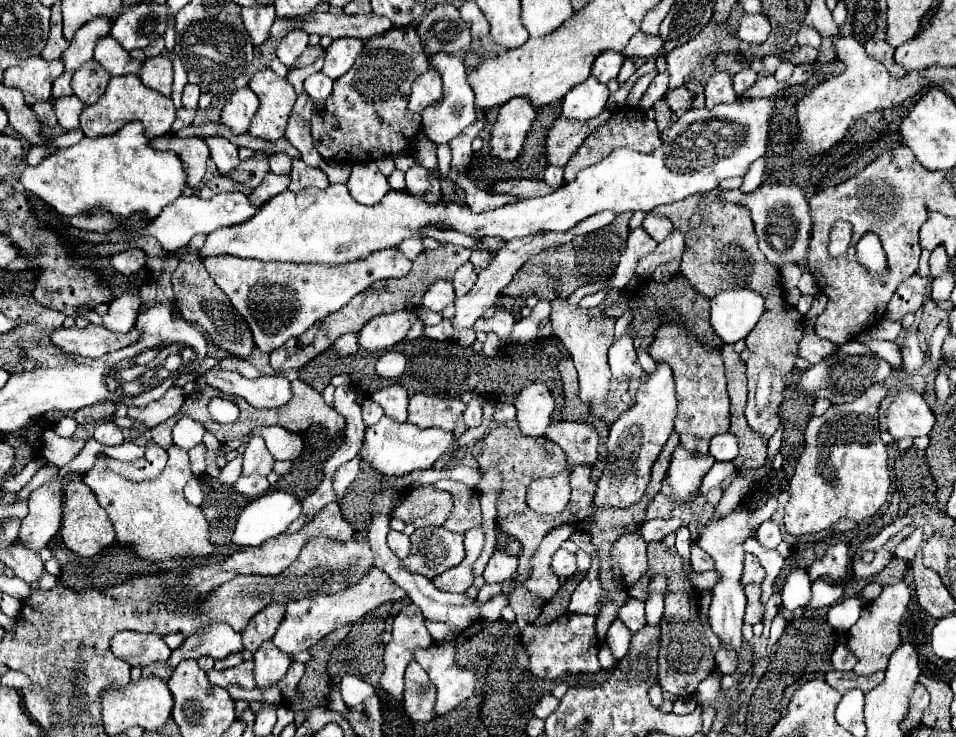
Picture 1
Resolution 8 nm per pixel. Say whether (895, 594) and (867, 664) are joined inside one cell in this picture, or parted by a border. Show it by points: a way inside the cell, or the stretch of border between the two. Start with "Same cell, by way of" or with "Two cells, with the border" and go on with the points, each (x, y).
Same cell, by way of (869, 629)

